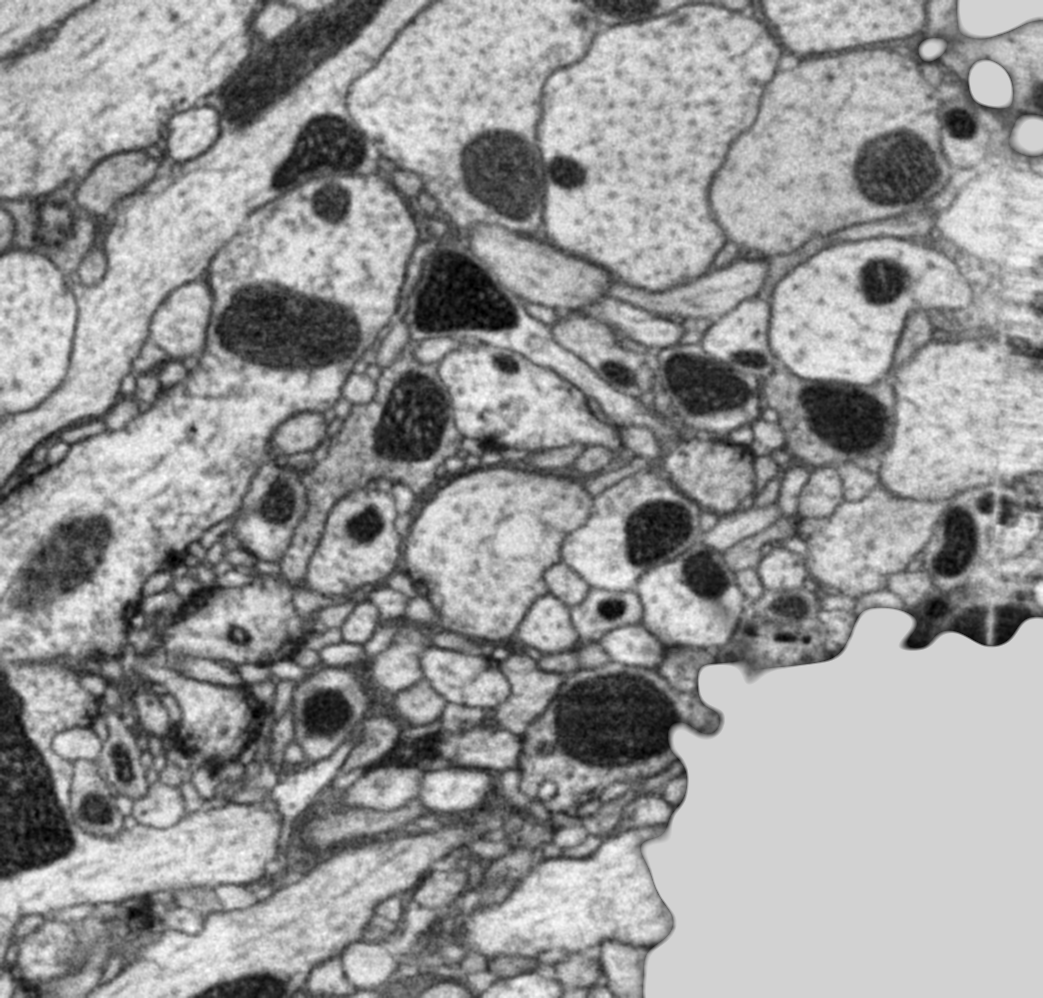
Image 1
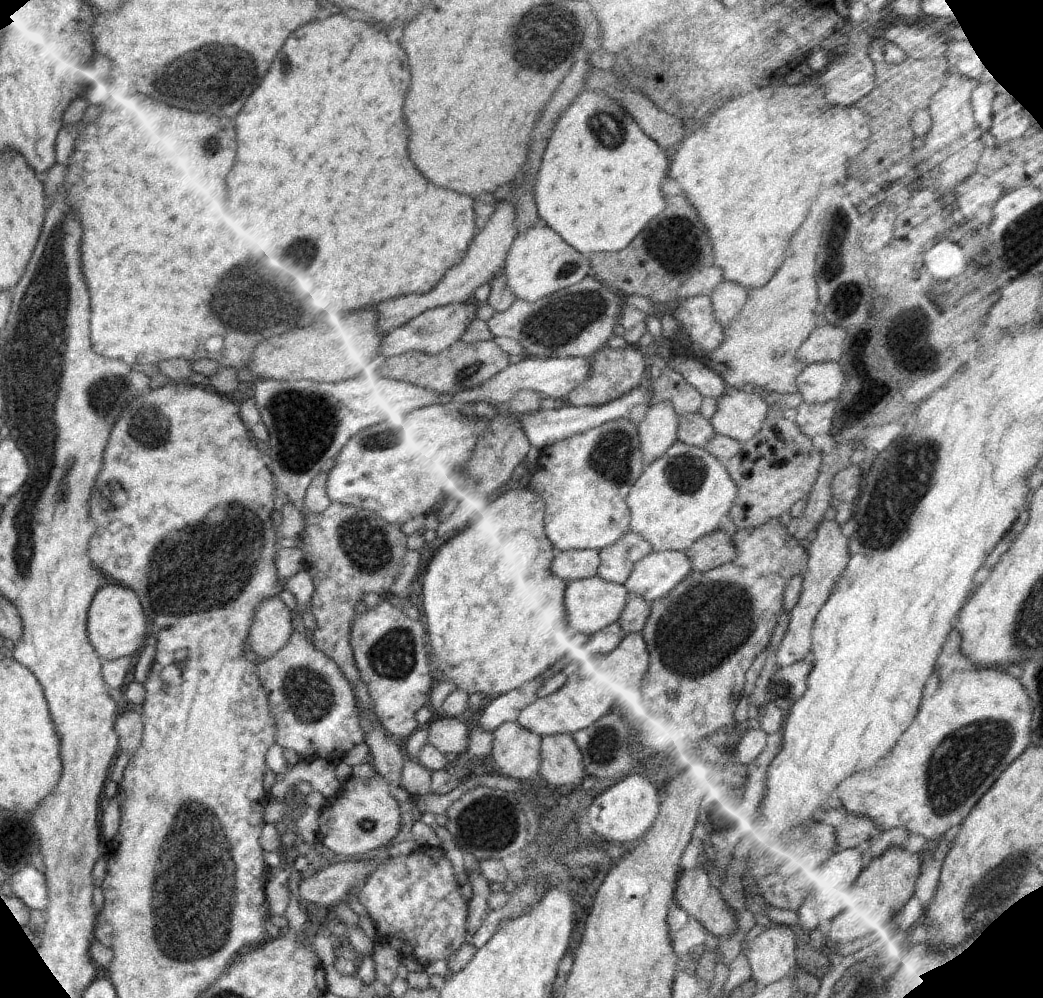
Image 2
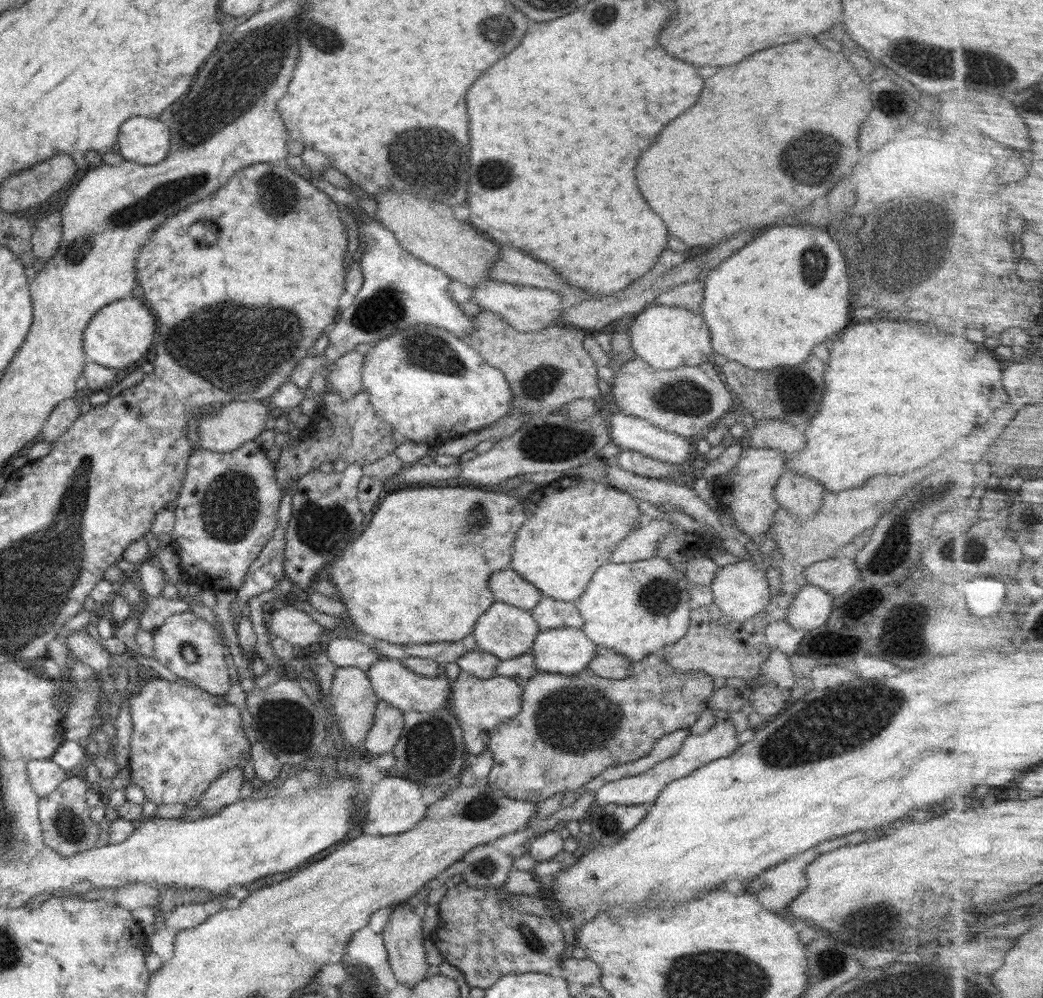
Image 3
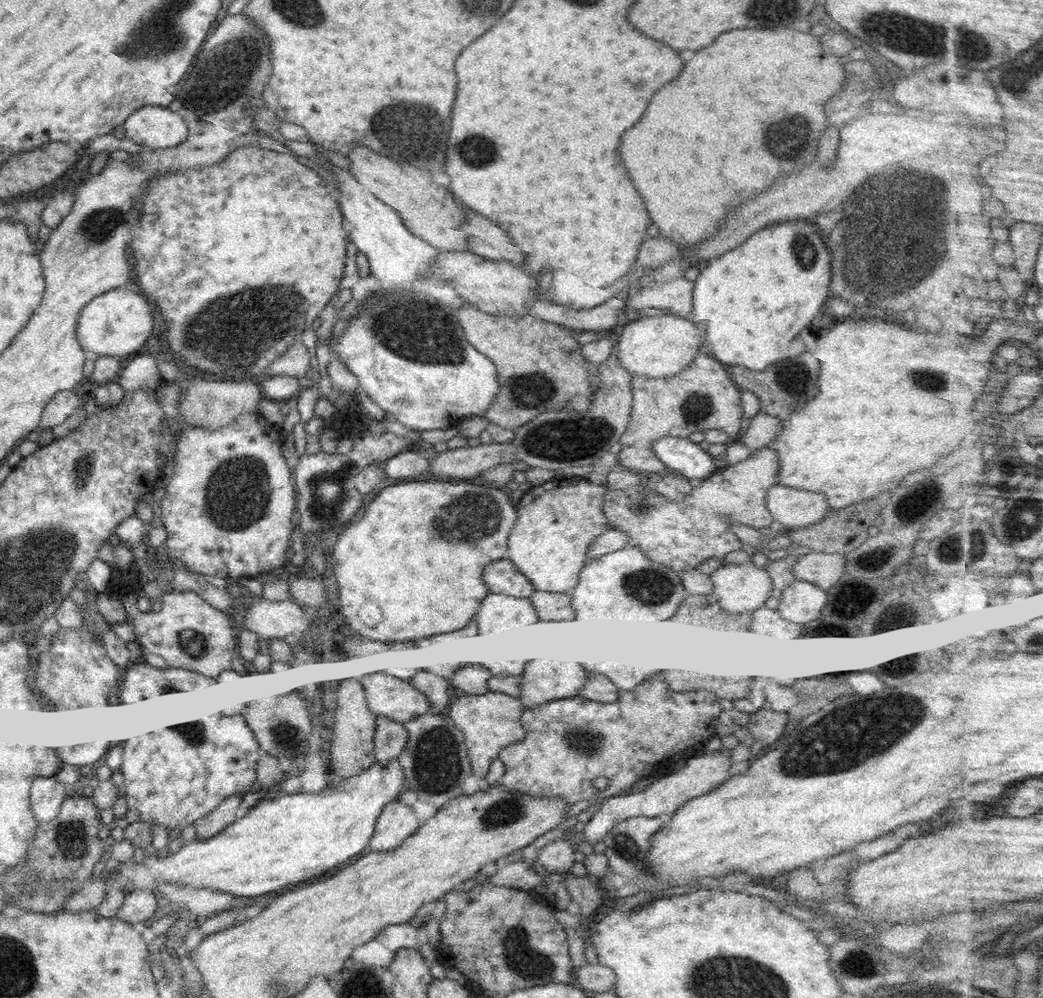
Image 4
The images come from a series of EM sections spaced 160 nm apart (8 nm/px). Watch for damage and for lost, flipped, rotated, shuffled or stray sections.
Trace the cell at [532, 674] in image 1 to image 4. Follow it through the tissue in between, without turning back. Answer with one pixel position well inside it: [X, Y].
[489, 722]

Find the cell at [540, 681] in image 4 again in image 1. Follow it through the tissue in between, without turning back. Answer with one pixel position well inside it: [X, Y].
[635, 647]

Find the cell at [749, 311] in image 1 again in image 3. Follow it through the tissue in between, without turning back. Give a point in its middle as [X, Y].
[665, 337]

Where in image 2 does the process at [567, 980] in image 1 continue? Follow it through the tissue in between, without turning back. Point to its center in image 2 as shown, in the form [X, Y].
[857, 829]

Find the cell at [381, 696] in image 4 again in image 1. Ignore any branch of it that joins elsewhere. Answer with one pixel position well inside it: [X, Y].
[475, 682]

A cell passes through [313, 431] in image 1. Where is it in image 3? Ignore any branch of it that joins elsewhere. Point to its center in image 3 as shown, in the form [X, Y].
[225, 430]

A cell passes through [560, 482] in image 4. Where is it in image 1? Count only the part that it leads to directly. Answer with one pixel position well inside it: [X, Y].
[642, 522]

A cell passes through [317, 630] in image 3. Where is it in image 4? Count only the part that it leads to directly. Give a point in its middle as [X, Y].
[268, 620]

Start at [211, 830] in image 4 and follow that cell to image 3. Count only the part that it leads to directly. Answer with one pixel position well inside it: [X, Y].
[225, 791]

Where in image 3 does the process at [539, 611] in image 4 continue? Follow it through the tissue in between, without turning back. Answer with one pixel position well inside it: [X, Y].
[550, 615]

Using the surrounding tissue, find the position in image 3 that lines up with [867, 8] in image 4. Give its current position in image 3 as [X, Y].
[876, 29]

